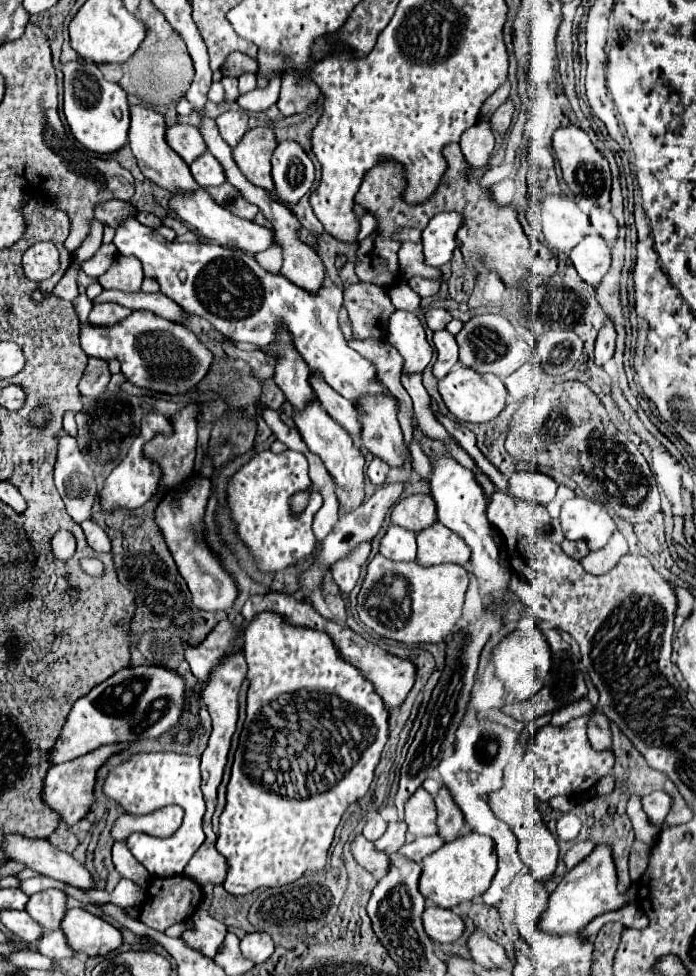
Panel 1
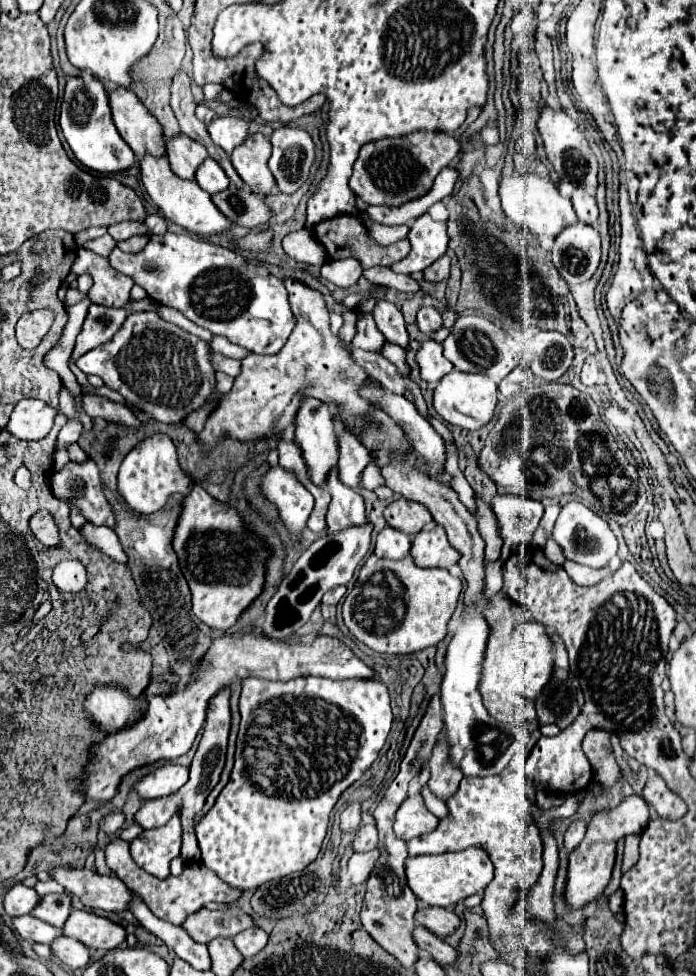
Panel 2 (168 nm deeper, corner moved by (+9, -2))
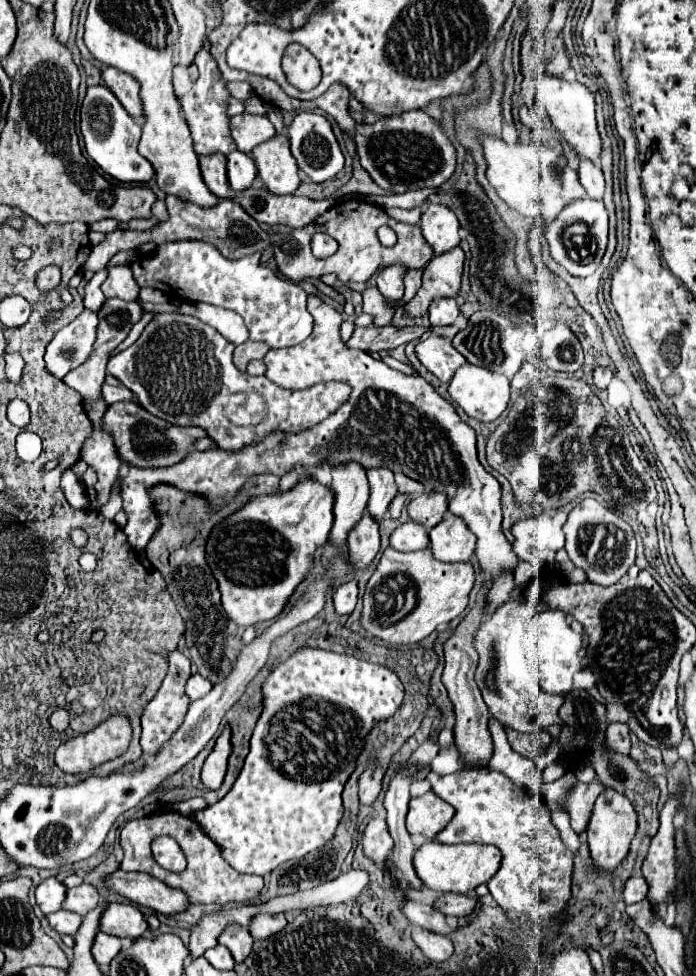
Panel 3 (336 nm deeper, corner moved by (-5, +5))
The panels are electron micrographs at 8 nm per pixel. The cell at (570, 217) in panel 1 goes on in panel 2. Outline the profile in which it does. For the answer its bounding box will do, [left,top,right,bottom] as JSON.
[498,170,578,250]

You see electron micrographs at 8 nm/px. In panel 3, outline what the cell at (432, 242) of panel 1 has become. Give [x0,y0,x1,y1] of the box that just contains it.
[420,203,460,255]

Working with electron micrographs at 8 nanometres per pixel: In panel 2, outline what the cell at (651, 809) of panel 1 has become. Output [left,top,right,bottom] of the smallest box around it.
[566,796,648,908]

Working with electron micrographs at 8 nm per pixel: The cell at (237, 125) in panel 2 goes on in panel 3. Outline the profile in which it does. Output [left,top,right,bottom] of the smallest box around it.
[230,113,276,153]

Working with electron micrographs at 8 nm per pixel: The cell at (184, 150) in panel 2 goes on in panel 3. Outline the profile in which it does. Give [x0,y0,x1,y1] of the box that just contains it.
[198,153,230,199]

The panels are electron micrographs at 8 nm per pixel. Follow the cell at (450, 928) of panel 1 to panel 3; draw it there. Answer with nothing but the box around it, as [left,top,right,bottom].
[434,893,476,917]

